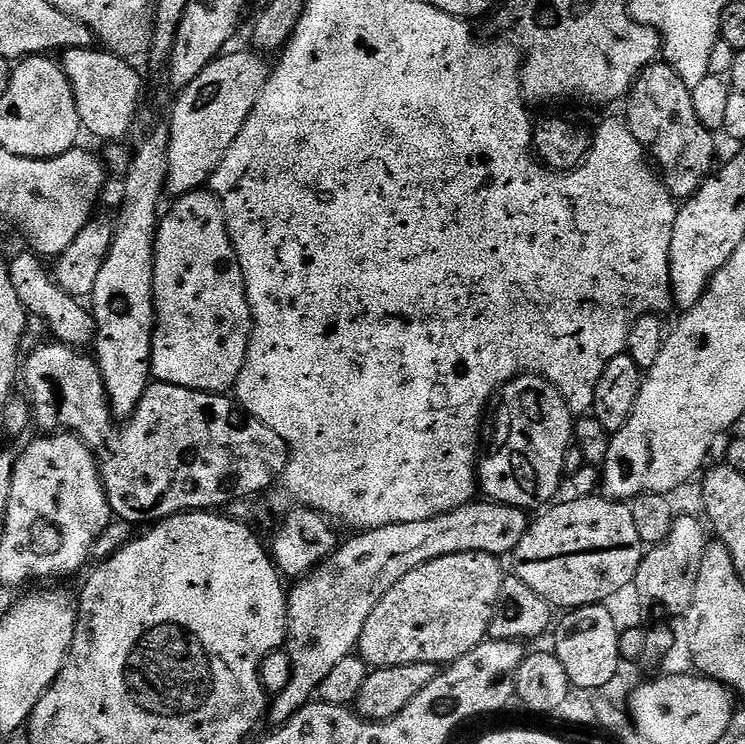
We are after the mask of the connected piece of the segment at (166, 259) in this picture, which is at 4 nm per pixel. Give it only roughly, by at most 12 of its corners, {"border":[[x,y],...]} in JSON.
{"border":[[211,190],[156,225],[152,374],[235,389],[252,336]]}

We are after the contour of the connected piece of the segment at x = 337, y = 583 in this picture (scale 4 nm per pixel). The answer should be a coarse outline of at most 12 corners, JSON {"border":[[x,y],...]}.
{"border":[[473,502],[357,531],[287,593],[279,726],[374,606],[450,554],[511,555],[529,515]]}

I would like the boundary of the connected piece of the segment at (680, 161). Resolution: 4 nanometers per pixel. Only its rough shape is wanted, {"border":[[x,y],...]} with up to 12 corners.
{"border":[[657,62],[626,97],[638,138],[672,199],[712,175],[717,137],[691,87]]}

